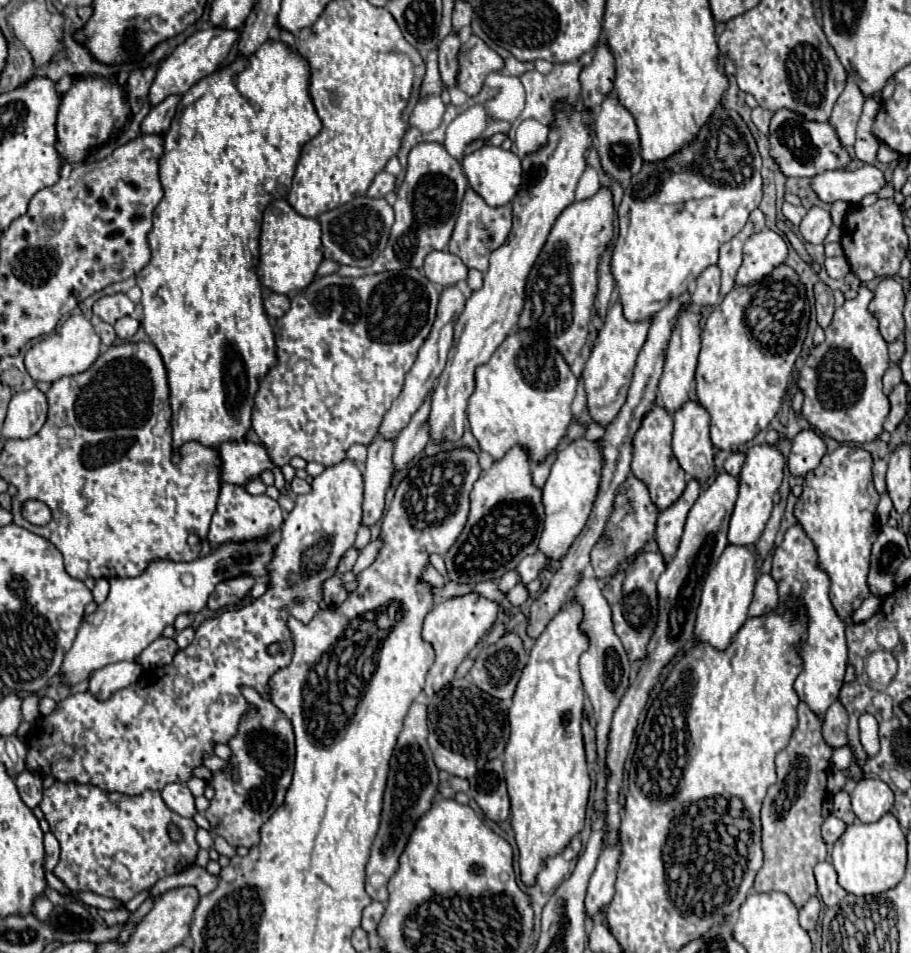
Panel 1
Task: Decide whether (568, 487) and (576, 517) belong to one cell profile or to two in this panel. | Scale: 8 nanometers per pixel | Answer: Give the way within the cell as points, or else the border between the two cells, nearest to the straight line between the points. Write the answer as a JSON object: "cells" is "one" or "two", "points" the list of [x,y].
{"cells":"one","points":[[572,502]]}

